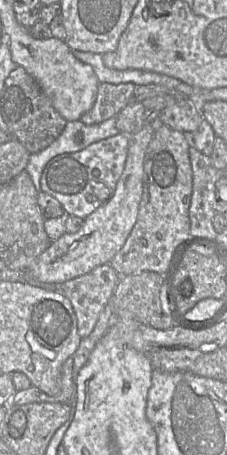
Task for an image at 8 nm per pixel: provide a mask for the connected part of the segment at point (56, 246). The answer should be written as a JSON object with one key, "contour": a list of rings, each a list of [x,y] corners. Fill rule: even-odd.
{"contour":[[[148,123],[140,131],[129,136],[125,167],[111,198],[84,219],[80,230],[75,233],[65,232],[57,240],[51,242],[37,262],[28,269],[33,279],[45,284],[62,284],[87,274],[98,266],[110,263],[119,252],[138,217],[143,193],[144,156],[157,125],[158,123]]]}

